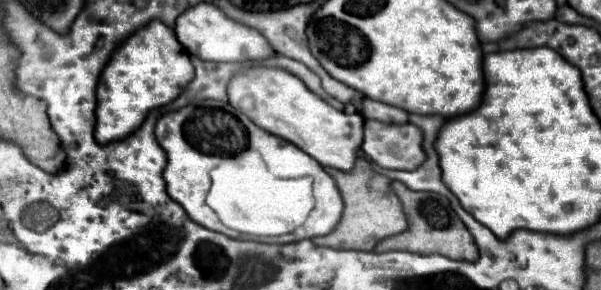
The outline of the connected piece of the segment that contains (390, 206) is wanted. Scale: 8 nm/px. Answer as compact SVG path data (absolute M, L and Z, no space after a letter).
M358 159L350 173L336 171L336 169L326 169L326 171L332 175L332 179L336 181L336 185L342 193L344 213L342 213L342 219L340 219L336 231L332 231L332 235L314 239L314 245L332 247L332 249L372 251L376 247L376 243L380 243L382 239L400 235L404 229L408 229L406 215L402 211L402 203L390 187L392 179L372 171L372 165L366 159Z

